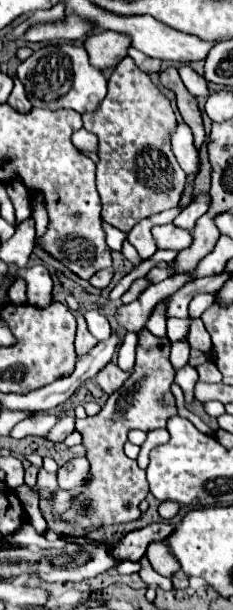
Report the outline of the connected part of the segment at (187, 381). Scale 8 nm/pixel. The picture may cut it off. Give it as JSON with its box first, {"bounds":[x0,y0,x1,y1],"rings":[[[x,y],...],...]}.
{"bounds":[176,365,198,399],"rings":[[[186,365],[186,367],[178,369],[178,373],[176,373],[176,383],[180,385],[180,389],[182,389],[182,393],[184,393],[186,399],[194,399],[194,385],[196,385],[196,381],[198,381],[198,371],[196,371],[196,367]]]}

